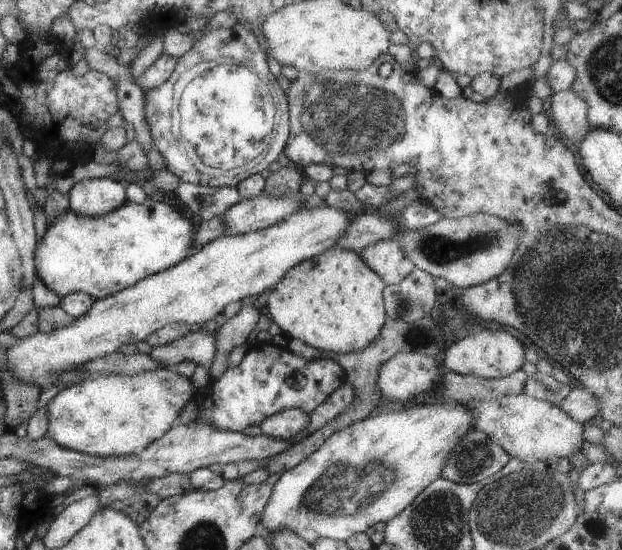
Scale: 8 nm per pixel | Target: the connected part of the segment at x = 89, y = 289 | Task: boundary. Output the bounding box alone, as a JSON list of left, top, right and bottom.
[35,197,193,300]

